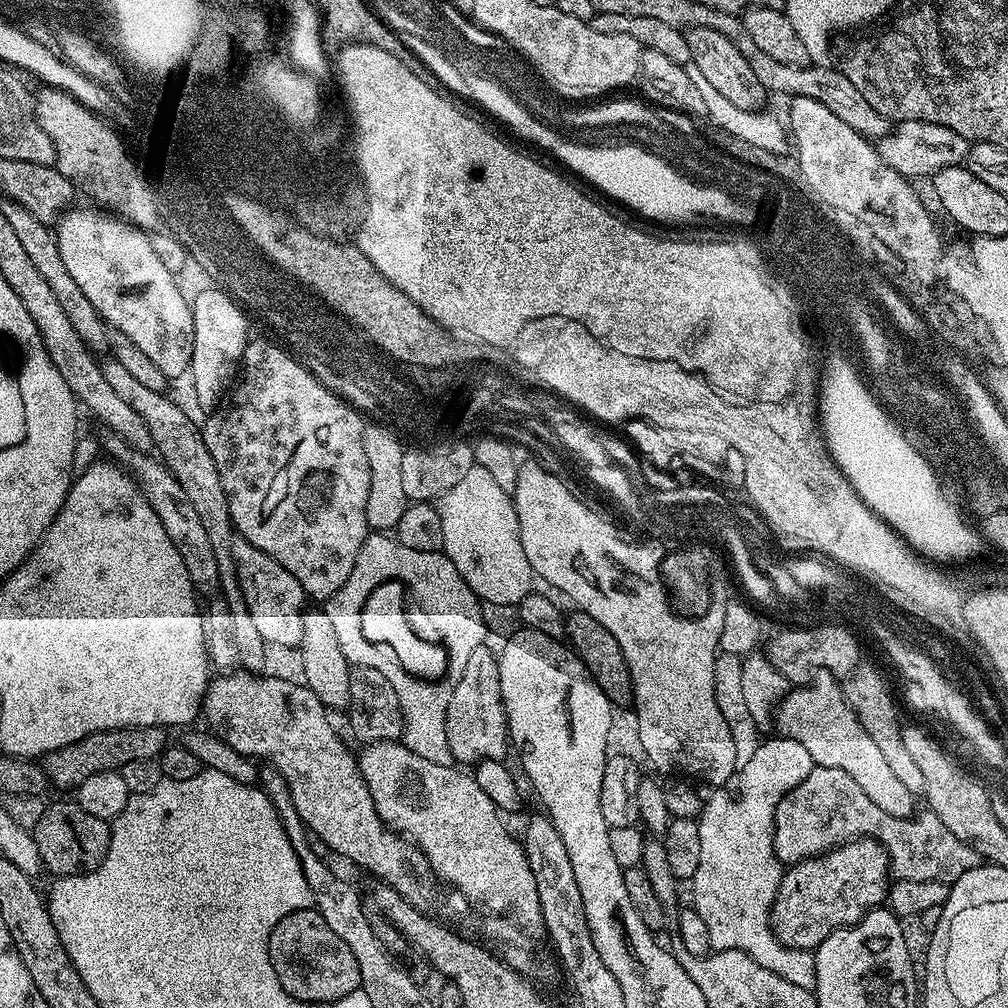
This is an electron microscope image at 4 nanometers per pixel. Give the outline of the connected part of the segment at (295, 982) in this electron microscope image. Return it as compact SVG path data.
M315 907L286 914L270 934L268 953L274 974L278 974L278 982L282 982L286 994L295 1000L305 1000L310 1006L326 1006L352 992L361 991L354 953L338 934L334 934L334 930L330 930L330 926L326 926L326 918L322 918Z

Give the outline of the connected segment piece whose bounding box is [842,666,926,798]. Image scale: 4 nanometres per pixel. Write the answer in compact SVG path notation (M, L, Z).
M857 667L856 671L847 677L842 688L844 697L848 699L848 704L854 710L858 722L862 722L866 734L874 738L878 751L885 756L886 763L891 766L894 775L902 782L902 786L906 786L906 790L910 790L913 797L923 797L926 782L922 778L918 765L915 764L912 755L907 752L906 745L902 742L900 733L902 720L896 717L896 704L888 693L888 684L878 669L864 667Z

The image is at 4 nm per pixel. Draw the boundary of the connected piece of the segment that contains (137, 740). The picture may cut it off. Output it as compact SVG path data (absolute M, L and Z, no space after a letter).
M142 726L141 728L111 728L109 732L95 732L70 746L62 746L57 752L43 757L42 767L47 783L56 788L79 788L90 774L114 772L126 762L135 760L154 760L166 747L165 729L160 726Z

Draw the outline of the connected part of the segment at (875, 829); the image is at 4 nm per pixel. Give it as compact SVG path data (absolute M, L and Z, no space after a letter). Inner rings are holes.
M813 767L803 782L787 792L776 807L776 833L772 836L772 843L776 846L776 856L780 859L781 865L791 866L800 860L809 860L811 856L820 856L832 848L847 844L850 840L861 838L878 840L887 850L888 866L896 880L937 880L951 885L952 881L966 874L966 870L975 868L982 860L966 842L954 838L954 834L950 834L950 830L946 830L946 826L942 826L942 822L930 810L924 810L921 816L916 814L911 818L886 814L886 810L874 806L874 802L870 802L870 798L862 794L862 786L858 786L858 782L854 782L854 778L850 778L850 774L846 774L846 770L841 768Z

